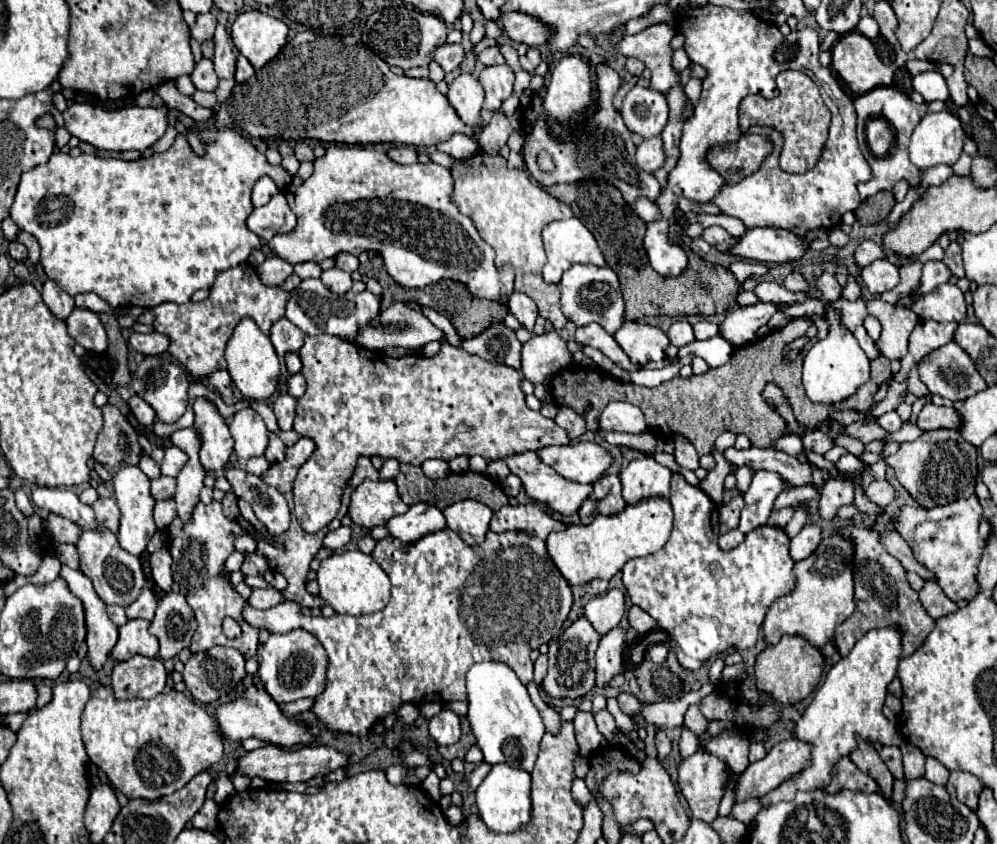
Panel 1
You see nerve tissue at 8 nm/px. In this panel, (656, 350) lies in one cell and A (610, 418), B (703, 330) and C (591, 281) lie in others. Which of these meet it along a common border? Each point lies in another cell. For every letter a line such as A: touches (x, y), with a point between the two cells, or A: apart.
A: apart
B: apart
C: touches (619, 328)

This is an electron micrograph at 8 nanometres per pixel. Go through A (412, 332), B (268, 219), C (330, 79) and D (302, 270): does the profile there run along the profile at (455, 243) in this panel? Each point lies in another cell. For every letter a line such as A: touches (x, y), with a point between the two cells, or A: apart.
A: apart
B: touches (292, 212)
C: touches (352, 144)
D: touches (308, 260)

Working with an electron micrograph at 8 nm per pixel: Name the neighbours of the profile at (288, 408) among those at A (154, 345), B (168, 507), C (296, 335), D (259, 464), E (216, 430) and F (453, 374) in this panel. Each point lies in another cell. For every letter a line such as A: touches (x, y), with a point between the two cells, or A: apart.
A: apart
B: apart
C: apart
D: apart
E: apart
F: touches (295, 413)

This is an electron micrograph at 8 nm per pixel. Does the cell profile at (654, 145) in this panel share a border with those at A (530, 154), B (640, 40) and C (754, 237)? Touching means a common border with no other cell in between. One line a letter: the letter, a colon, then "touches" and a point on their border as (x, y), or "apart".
A: touches (640, 166)
B: touches (664, 152)
C: apart

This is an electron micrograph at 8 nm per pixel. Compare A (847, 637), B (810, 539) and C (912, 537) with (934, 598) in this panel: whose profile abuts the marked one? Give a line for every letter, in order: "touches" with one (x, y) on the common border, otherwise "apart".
A: touches (925, 608)
B: apart
C: touches (945, 592)

